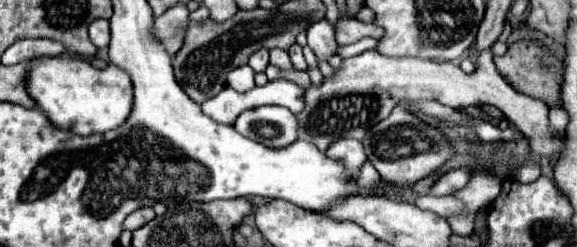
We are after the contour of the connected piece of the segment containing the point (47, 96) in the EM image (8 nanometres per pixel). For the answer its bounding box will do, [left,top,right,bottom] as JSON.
[24,53,132,135]

